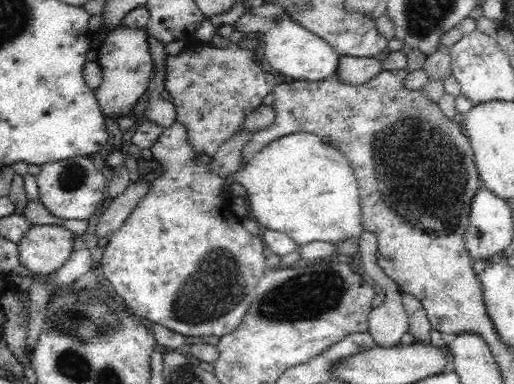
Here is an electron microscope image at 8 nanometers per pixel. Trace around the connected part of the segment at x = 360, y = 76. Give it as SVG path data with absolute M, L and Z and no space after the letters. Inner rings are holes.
M339 56L335 78L341 83L347 85L356 85L357 83L367 83L375 75L381 72L380 59L376 58L353 58L349 56Z

